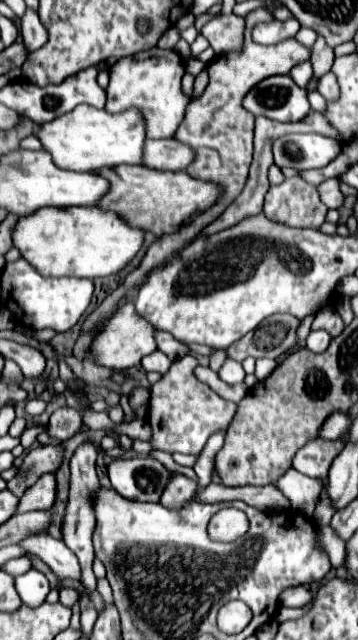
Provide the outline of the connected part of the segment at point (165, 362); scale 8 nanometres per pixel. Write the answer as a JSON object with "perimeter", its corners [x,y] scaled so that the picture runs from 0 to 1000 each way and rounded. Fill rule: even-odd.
{"perimeter":[[[425,550],[425,553],[413,553],[402,563],[397,563],[397,572],[402,572],[402,578],[408,581],[419,581],[419,578],[430,578],[430,581],[447,581],[447,584],[464,584],[469,581],[469,575],[475,575],[475,569],[480,569],[480,563],[458,553],[458,550]]]}

